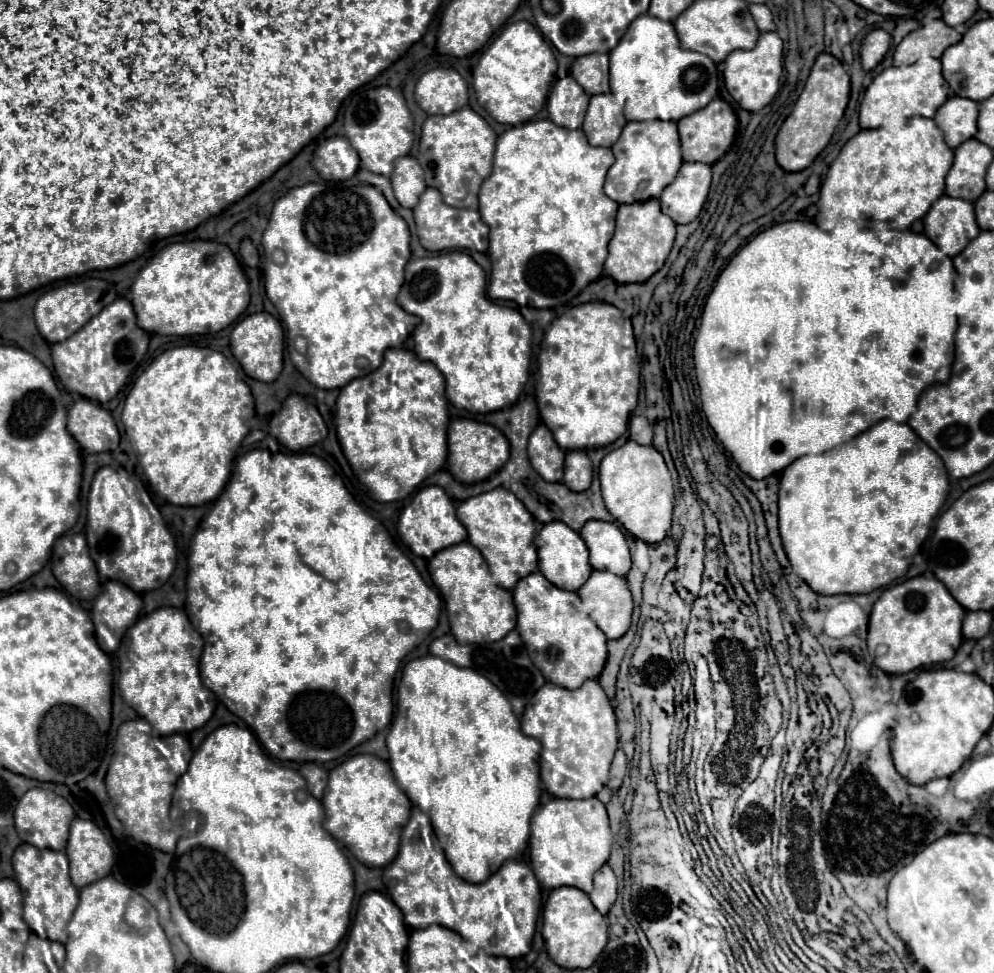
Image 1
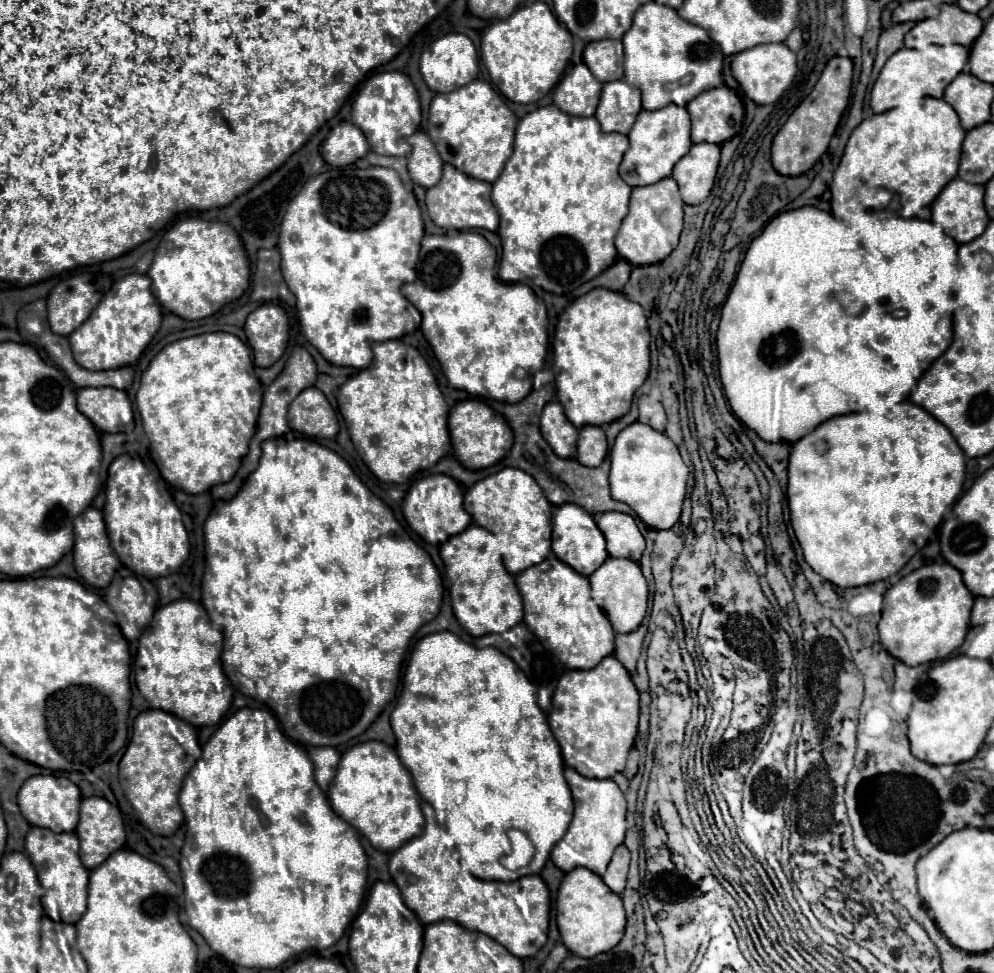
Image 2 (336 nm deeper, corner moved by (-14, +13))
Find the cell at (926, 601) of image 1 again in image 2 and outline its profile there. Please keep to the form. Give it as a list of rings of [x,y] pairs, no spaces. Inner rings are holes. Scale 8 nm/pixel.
[[[930,563],[902,577],[884,595],[880,641],[886,651],[906,665],[922,665],[948,657],[962,645],[970,627],[974,595],[966,589],[960,571],[948,563]]]

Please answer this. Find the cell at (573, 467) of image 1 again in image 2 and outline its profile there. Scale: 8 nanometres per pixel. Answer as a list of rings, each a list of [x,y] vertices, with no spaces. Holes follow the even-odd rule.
[[[584,425],[578,437],[578,461],[586,467],[598,467],[602,459],[606,457],[608,443],[606,435],[600,427],[594,425]]]

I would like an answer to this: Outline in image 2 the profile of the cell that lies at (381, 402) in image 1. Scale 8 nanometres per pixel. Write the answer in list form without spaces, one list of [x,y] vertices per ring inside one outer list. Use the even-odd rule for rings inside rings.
[[[384,341],[374,345],[374,361],[370,367],[350,377],[338,391],[338,409],[348,425],[350,439],[370,471],[384,483],[406,483],[418,471],[430,469],[450,451],[448,437],[448,405],[438,383],[422,359],[422,355],[402,341]]]

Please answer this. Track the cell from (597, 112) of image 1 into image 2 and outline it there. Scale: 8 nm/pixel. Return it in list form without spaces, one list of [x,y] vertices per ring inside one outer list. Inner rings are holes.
[[[622,79],[604,83],[600,105],[596,109],[596,119],[606,133],[628,133],[640,111],[640,89],[628,85]]]

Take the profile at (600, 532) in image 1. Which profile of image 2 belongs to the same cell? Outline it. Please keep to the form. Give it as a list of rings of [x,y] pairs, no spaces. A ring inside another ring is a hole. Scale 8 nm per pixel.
[[[600,513],[596,523],[606,537],[606,549],[612,557],[626,557],[640,561],[644,553],[644,537],[636,521],[626,513]]]

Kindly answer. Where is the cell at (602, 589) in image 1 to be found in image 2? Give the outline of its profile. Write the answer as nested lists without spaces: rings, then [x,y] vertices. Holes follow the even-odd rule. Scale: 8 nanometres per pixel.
[[[608,557],[604,565],[600,565],[600,569],[596,569],[588,579],[592,587],[592,599],[606,613],[616,633],[630,633],[642,623],[648,609],[648,583],[636,561]]]

